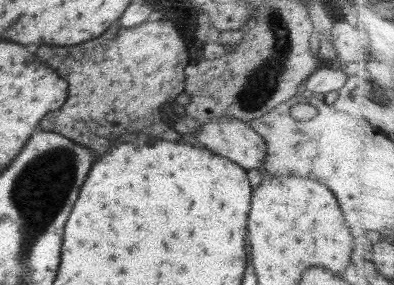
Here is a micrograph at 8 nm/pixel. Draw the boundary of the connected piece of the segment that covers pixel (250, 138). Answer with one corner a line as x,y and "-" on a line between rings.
222,115
203,122
196,138
209,151
230,159
247,172
257,169
266,156
266,141
247,123

